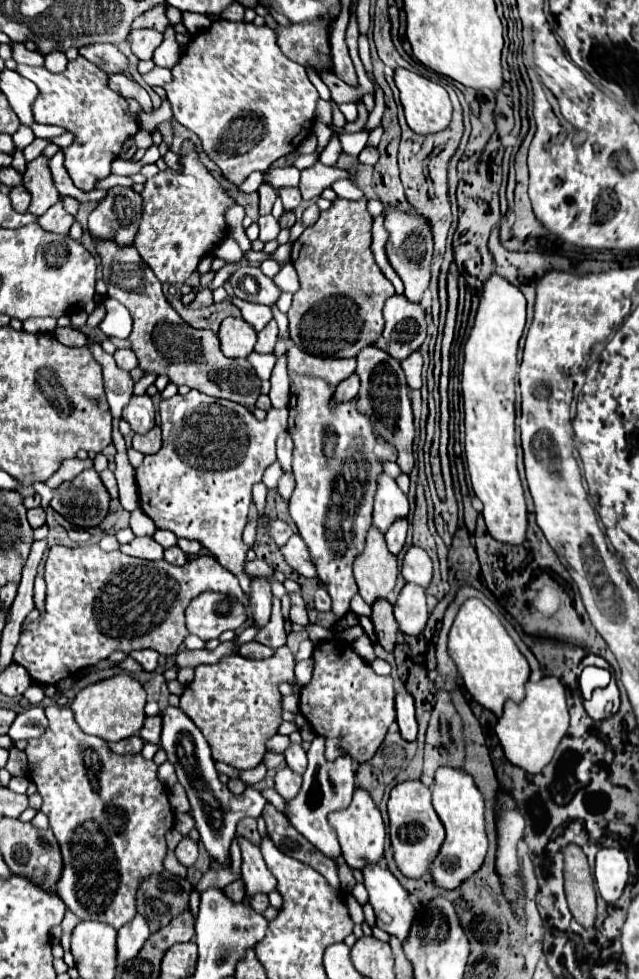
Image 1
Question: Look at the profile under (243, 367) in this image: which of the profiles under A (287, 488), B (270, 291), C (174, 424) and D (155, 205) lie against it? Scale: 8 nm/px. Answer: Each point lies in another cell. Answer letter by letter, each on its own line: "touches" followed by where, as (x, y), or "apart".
A: apart
B: apart
C: touches (222, 398)
D: touches (147, 264)

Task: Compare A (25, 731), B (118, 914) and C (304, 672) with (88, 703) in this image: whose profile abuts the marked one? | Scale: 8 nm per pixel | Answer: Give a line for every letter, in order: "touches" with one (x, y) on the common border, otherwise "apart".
A: apart
B: touches (82, 729)
C: apart

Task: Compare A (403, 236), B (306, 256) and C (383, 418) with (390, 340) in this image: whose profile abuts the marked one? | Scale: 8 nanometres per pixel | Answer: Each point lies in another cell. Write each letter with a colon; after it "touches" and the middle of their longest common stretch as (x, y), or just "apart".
A: touches (410, 299)
B: touches (383, 317)
C: touches (387, 353)

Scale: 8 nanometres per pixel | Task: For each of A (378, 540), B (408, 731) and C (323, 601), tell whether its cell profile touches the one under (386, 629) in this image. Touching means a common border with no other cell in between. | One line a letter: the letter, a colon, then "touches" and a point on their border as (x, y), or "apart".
A: touches (378, 598)
B: apart
C: apart

